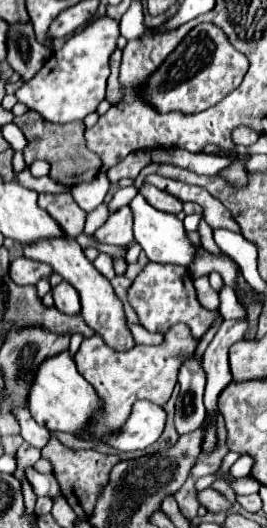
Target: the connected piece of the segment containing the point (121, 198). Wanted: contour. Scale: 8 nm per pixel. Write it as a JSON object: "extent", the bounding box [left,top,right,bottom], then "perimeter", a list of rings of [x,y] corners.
{"extent":[109,185,137,211],"perimeter":[[[129,185],[129,187],[121,187],[115,191],[115,197],[109,201],[109,209],[111,211],[117,211],[119,207],[131,203],[131,199],[137,195],[137,187],[135,185]]]}

